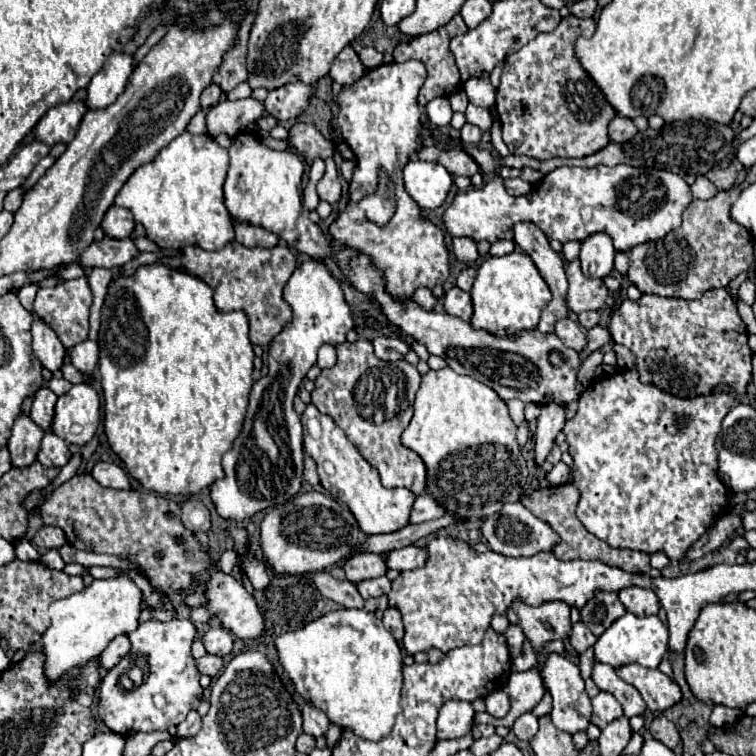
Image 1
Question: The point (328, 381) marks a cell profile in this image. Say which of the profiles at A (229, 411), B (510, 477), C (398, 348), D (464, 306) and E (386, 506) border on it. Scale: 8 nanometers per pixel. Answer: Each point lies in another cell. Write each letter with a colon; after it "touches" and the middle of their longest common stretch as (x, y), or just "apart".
A: apart
B: touches (409, 447)
C: touches (381, 358)
D: apart
E: touches (360, 453)

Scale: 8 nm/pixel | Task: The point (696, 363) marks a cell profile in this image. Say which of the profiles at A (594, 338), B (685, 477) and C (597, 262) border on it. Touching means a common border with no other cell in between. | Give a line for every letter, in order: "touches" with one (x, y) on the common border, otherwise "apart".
A: touches (610, 333)
B: touches (665, 390)
C: apart

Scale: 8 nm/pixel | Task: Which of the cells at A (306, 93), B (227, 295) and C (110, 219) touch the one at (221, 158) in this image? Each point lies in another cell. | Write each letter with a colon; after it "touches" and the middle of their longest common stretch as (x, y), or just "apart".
A: apart
B: touches (207, 249)
C: touches (127, 209)

